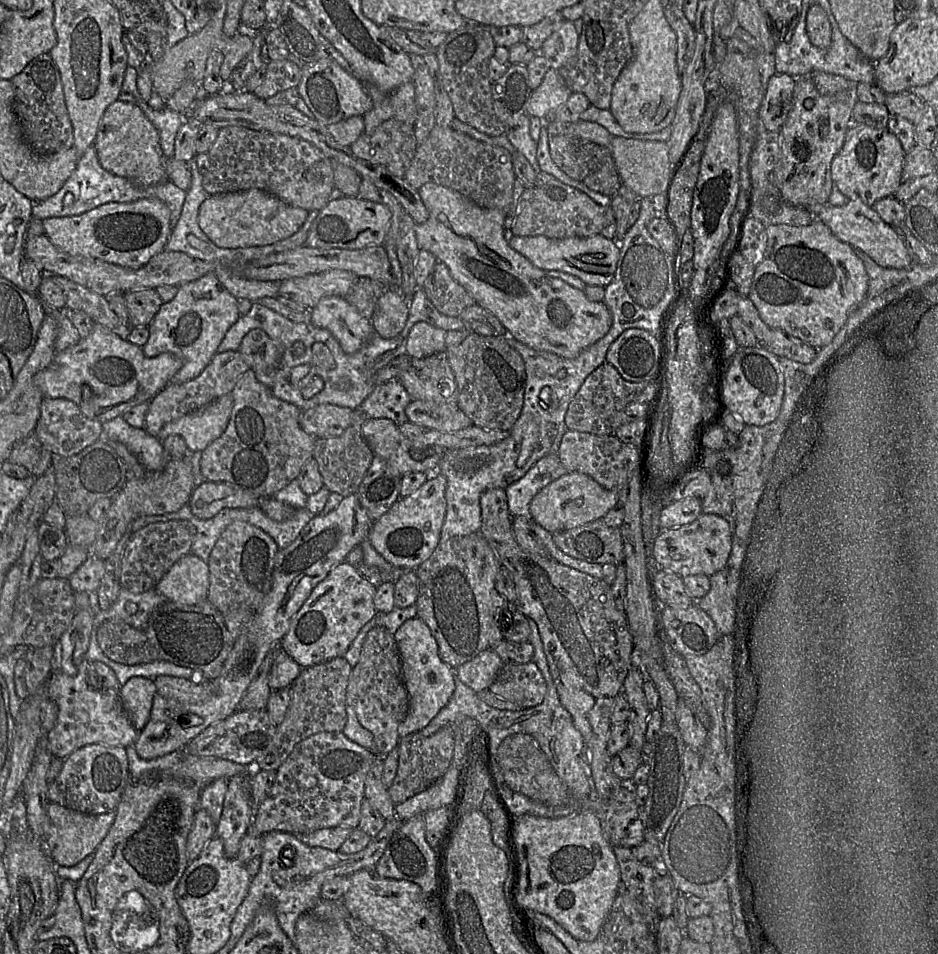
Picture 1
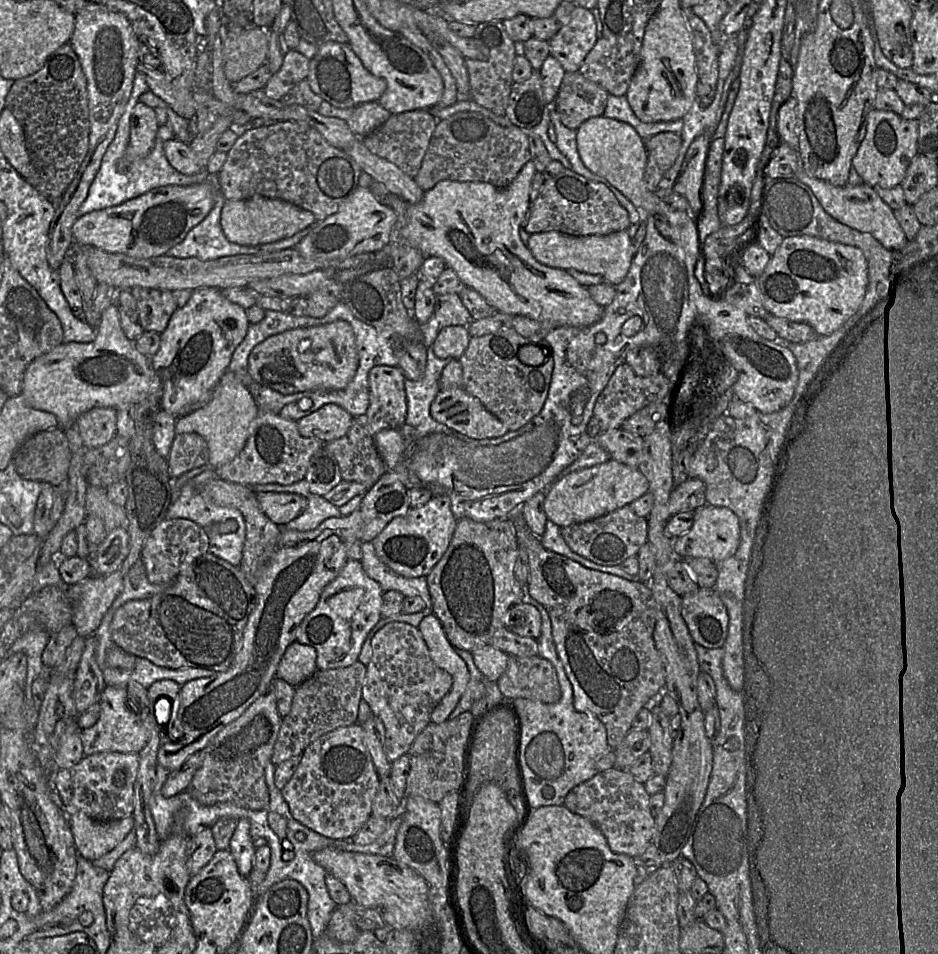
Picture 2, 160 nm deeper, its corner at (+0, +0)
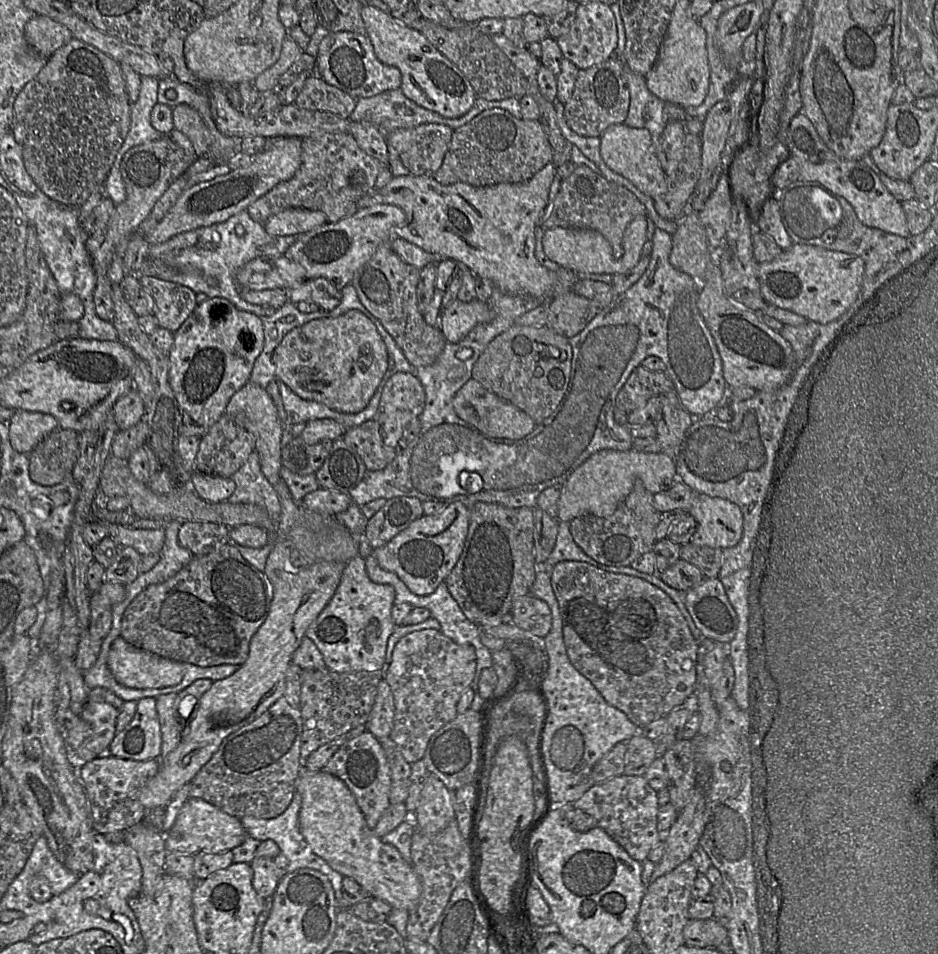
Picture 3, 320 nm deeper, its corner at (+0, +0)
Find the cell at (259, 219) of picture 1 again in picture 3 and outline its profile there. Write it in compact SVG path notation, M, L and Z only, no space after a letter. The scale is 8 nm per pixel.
M290 208L270 217L264 224L265 231L274 236L302 235L327 223L321 211Z

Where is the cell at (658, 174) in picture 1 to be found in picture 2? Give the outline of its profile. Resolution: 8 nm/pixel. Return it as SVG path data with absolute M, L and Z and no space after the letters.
M659 133L644 139L648 156L653 158L657 166L665 173L675 163L682 146L682 138L678 133Z

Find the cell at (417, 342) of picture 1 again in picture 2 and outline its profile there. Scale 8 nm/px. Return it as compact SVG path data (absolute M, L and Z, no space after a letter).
M449 326L440 330L430 348L440 359L458 360L467 349L470 339L464 326Z

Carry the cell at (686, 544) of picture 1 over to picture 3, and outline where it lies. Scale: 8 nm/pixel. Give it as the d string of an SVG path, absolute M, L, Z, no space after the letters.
M675 481L667 490L654 494L653 504L661 513L682 509L697 521L697 529L690 539L696 546L726 549L735 546L742 538L744 517L741 508L728 499L711 497L690 488L683 481Z

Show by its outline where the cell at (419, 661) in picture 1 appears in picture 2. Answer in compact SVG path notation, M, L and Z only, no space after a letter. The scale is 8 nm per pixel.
M433 613L426 614L418 629L423 635L435 665L448 672L453 678L451 689L431 713L431 723L440 724L448 720L458 704L466 690L470 674L465 661L449 642L440 620Z

